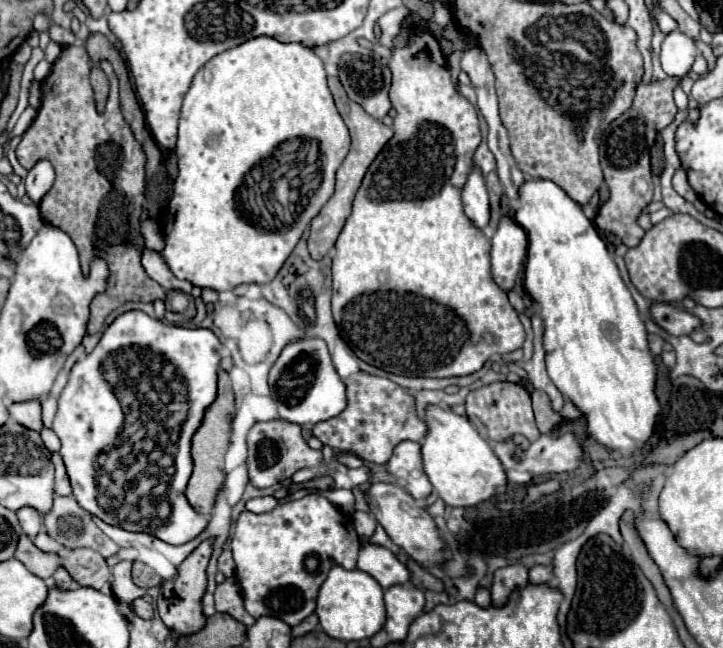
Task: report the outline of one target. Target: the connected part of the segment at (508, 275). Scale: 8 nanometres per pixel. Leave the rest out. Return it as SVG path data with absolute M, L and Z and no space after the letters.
M503 217L499 229L491 239L491 273L493 281L509 293L515 287L519 269L523 267L527 255L527 233L513 223L509 217Z

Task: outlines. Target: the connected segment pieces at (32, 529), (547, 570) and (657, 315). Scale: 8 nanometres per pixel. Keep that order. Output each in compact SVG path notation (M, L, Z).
M23 507L17 511L17 517L19 517L19 523L21 523L21 529L27 537L35 539L37 533L41 531L41 515L31 509L31 507Z
M533 565L529 569L529 583L549 583L549 585L557 585L555 583L555 575L551 575L551 565Z
M667 303L651 305L651 317L669 335L689 335L699 325L699 319L695 315Z

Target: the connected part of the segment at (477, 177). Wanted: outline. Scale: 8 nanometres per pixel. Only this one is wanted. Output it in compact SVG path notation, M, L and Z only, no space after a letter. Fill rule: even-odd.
M475 167L471 169L471 175L463 187L463 209L471 223L485 231L489 225L489 195L481 171Z

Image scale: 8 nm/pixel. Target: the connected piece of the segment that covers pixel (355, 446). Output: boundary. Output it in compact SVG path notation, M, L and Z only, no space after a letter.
M363 371L347 377L345 387L347 387L347 407L337 417L321 421L313 427L313 435L321 443L333 449L351 451L365 461L385 465L397 443L423 439L427 425L423 423L421 417L415 415L415 403L407 389L395 385L389 379L375 377Z

